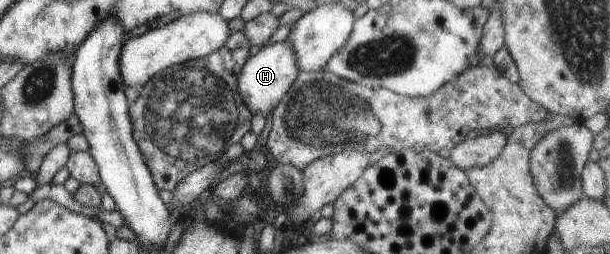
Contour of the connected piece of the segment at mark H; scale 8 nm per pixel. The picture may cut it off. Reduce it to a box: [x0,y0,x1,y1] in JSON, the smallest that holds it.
[236,39,298,117]

